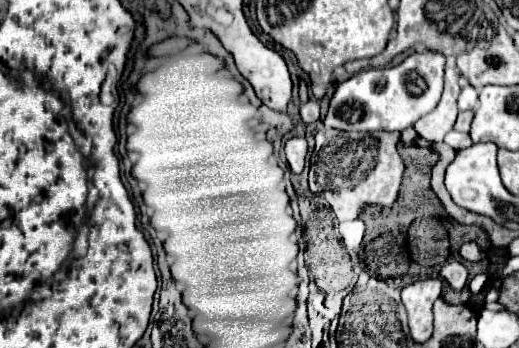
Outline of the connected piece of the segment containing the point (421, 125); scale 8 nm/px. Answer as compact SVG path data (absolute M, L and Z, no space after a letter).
M446 68L442 100L434 112L426 114L424 118L420 118L414 124L414 130L418 132L418 136L422 136L424 140L430 140L430 142L442 142L444 140L444 136L452 130L456 116L458 116L458 106L456 106L458 94L460 94L458 70Z

